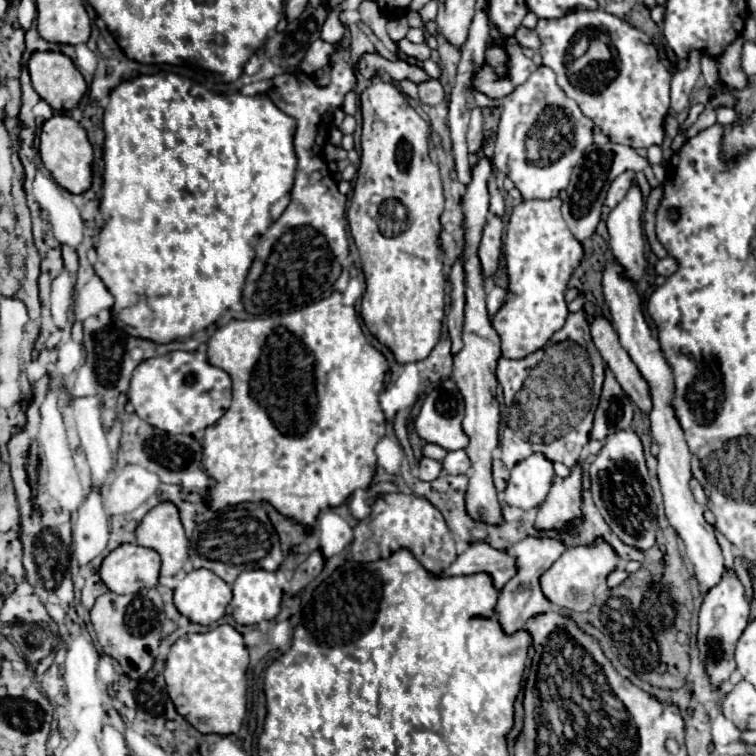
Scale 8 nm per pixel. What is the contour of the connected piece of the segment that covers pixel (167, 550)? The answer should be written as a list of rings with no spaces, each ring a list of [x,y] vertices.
[[[161,502],[151,508],[137,526],[137,544],[159,552],[163,562],[161,576],[177,574],[187,560],[189,546],[179,508],[173,502]]]

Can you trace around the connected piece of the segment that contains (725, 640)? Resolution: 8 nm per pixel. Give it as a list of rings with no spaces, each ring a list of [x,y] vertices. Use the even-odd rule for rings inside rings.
[[[725,570],[723,582],[719,582],[719,586],[715,586],[715,590],[711,590],[707,598],[703,598],[703,606],[699,610],[699,632],[697,632],[699,658],[705,664],[709,682],[715,688],[729,682],[729,676],[735,670],[733,650],[747,624],[749,624],[749,602],[743,596],[743,586],[735,576],[735,572]]]

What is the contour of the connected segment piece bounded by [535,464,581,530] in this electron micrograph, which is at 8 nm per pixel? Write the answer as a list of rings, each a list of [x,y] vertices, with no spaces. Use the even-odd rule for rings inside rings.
[[[581,464],[573,468],[563,484],[553,484],[541,504],[535,526],[539,530],[565,528],[567,522],[577,516],[581,516]]]

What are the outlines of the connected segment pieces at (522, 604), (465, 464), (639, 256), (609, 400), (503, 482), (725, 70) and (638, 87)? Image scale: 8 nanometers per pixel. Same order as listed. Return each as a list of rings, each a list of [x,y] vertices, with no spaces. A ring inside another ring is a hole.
[[[527,536],[507,550],[509,554],[515,554],[519,570],[517,570],[517,576],[511,582],[507,582],[507,586],[501,588],[501,596],[497,602],[499,622],[501,622],[503,630],[507,630],[511,634],[511,632],[523,628],[529,618],[543,614],[543,612],[549,612],[553,608],[549,598],[543,594],[539,580],[541,580],[541,574],[547,572],[565,550],[567,550],[567,546],[559,538],[535,538],[535,536]]]
[[[455,450],[455,452],[449,452],[445,458],[443,458],[443,470],[447,474],[467,474],[471,462],[465,454],[465,450]]]
[[[633,182],[627,196],[611,210],[607,218],[609,228],[609,244],[615,260],[625,266],[629,278],[639,282],[645,270],[643,258],[643,228],[641,228],[641,210],[643,210],[643,194],[639,184]]]
[[[605,368],[605,382],[601,400],[595,412],[595,422],[591,436],[595,440],[605,440],[607,434],[613,434],[615,430],[627,430],[633,420],[633,406],[619,382],[615,380],[615,374],[611,368]]]
[[[493,460],[493,482],[497,492],[503,492],[509,480],[509,468],[501,460]]]
[[[737,38],[733,44],[727,46],[727,50],[715,58],[717,70],[719,70],[719,84],[743,90],[747,86],[747,76],[741,70],[741,44],[745,38]]]
[[[575,12],[567,18],[555,20],[539,20],[535,32],[541,38],[539,54],[543,56],[543,66],[549,66],[557,74],[557,84],[565,90],[569,98],[573,98],[581,112],[593,120],[595,128],[599,128],[611,142],[625,144],[635,150],[649,148],[651,144],[661,146],[663,142],[663,120],[669,112],[671,102],[671,72],[659,58],[659,52],[651,38],[633,28],[629,22],[605,12]],[[585,28],[595,28],[609,36],[611,44],[617,50],[617,68],[615,70],[581,70],[579,74],[569,74],[567,54],[571,44],[575,42],[577,32]]]

